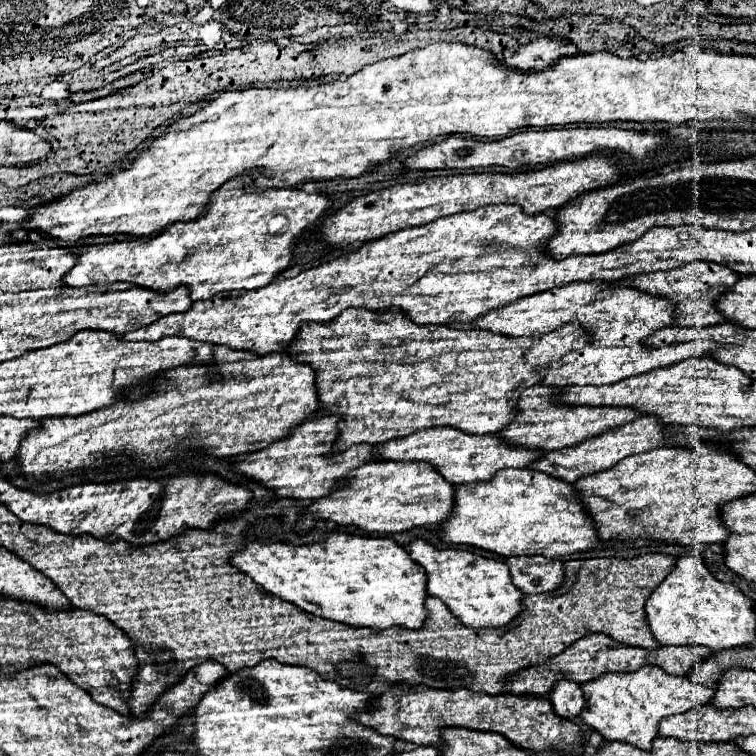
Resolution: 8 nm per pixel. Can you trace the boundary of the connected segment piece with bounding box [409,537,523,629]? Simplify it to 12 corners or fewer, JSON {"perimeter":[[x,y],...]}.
{"perimeter":[[415,537],[427,593],[467,627],[503,627],[523,593],[503,561]]}

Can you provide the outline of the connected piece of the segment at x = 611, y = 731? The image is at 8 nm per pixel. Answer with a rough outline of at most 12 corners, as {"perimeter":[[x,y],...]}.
{"perimeter":[[653,665],[581,683],[581,719],[651,749],[709,687]]}

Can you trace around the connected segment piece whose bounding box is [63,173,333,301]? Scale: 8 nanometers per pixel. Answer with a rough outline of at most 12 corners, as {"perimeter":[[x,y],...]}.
{"perimeter":[[245,191],[151,239],[83,249],[65,285],[129,281],[191,299],[259,289],[333,205]]}

